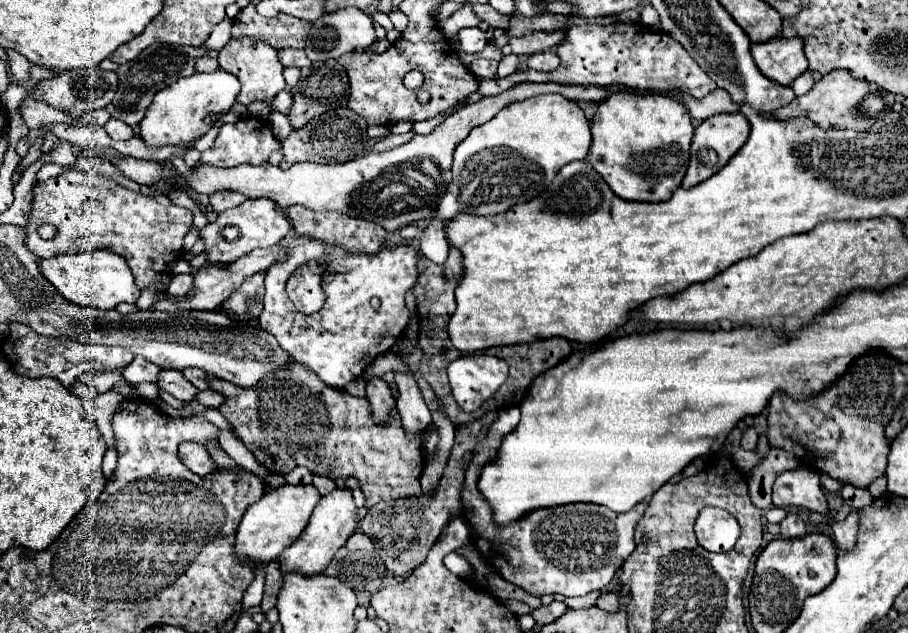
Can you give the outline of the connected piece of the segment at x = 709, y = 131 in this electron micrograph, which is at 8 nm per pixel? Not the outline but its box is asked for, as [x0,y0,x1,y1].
[682,113,750,189]

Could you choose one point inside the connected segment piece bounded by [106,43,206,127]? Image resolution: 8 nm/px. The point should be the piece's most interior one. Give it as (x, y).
(158, 67)

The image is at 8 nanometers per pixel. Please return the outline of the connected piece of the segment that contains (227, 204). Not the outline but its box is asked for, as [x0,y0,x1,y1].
[210,189,246,213]

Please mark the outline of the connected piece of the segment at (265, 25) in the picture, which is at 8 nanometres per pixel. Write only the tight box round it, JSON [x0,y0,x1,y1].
[232,5,310,51]

